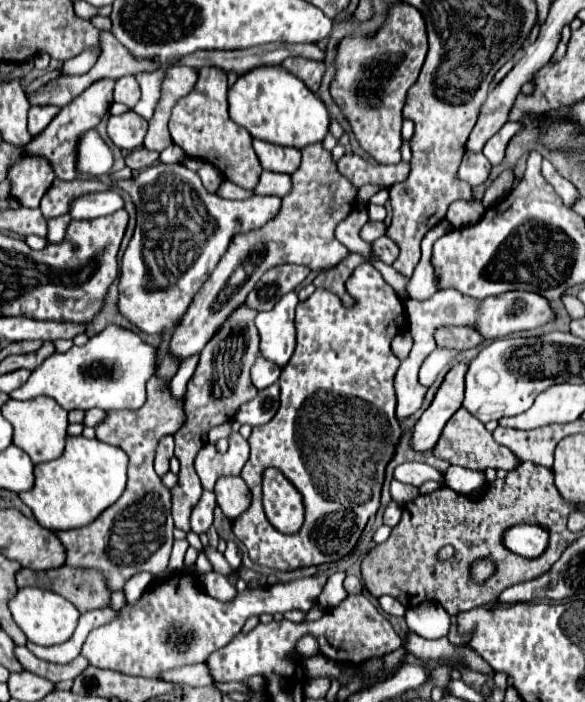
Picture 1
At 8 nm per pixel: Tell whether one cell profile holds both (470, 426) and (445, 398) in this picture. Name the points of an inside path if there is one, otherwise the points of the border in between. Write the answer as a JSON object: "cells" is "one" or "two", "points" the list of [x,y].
{"cells":"two","points":[[433,449],[440,440],[440,435],[448,421],[451,420],[452,415],[455,415],[458,409],[461,409],[463,406]]}

